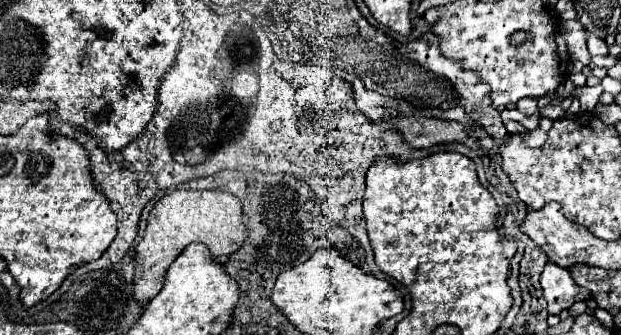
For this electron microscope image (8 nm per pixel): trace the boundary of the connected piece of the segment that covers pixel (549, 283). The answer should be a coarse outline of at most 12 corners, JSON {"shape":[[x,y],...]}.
{"shape":[[544,266],[540,284],[548,314],[590,298],[566,268]]}

